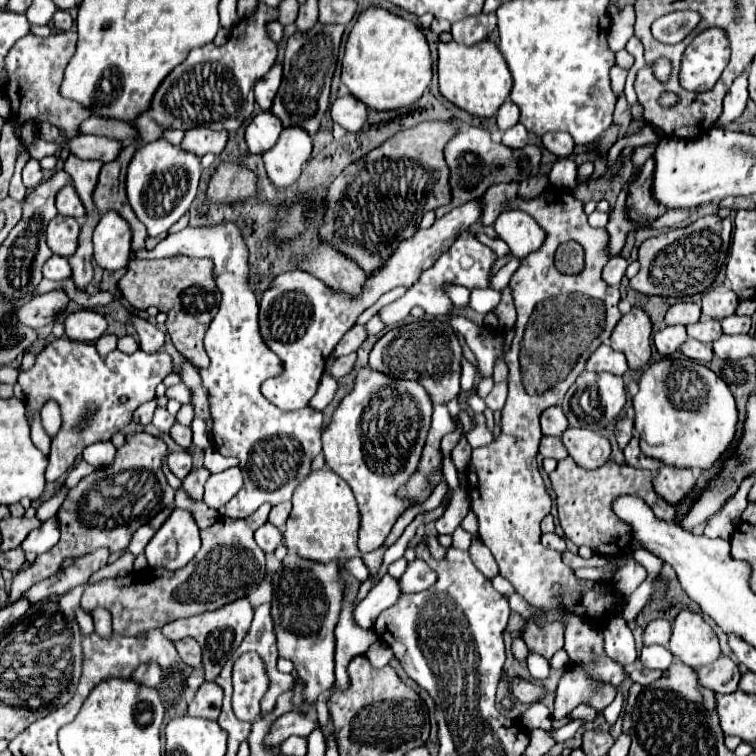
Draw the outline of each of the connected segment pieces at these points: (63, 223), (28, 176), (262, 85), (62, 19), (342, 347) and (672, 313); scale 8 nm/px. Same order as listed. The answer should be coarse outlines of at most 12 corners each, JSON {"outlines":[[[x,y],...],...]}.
{"outlines":[[[60,214],[50,220],[46,242],[64,258],[76,252],[80,224]],[[30,158],[22,170],[26,188],[40,184],[40,162]],[[282,66],[272,70],[254,86],[262,110],[272,108],[272,100],[282,82]],[[56,10],[54,28],[66,32],[72,28],[72,16]],[[364,324],[352,326],[333,352],[338,358],[356,352],[368,334]],[[694,302],[670,306],[664,322],[688,326],[700,320]]]}

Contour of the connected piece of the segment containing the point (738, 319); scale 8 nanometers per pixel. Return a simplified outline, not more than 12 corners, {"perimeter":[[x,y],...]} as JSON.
{"perimeter":[[750,316],[722,320],[724,334],[748,334]]}

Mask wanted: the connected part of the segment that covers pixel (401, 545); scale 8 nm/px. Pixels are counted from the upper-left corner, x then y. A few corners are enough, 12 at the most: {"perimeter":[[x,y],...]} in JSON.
{"perimeter":[[414,520],[404,534],[386,550],[384,564],[374,582],[384,576],[390,562],[404,556],[412,540],[418,520]]}

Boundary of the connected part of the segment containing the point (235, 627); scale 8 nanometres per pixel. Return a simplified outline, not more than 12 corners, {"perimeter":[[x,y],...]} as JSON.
{"perimeter":[[238,598],[162,628],[202,648],[206,680],[248,634],[254,608]]}

